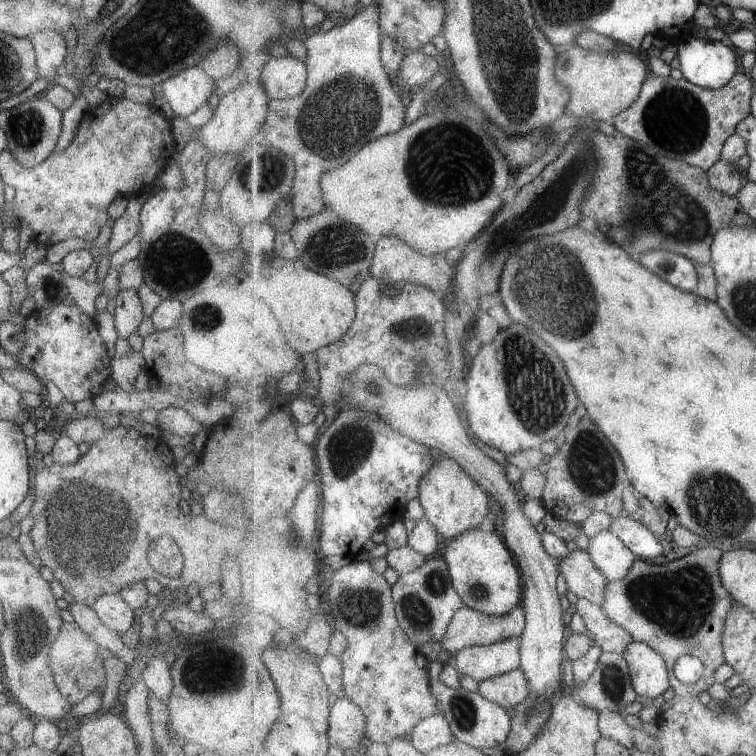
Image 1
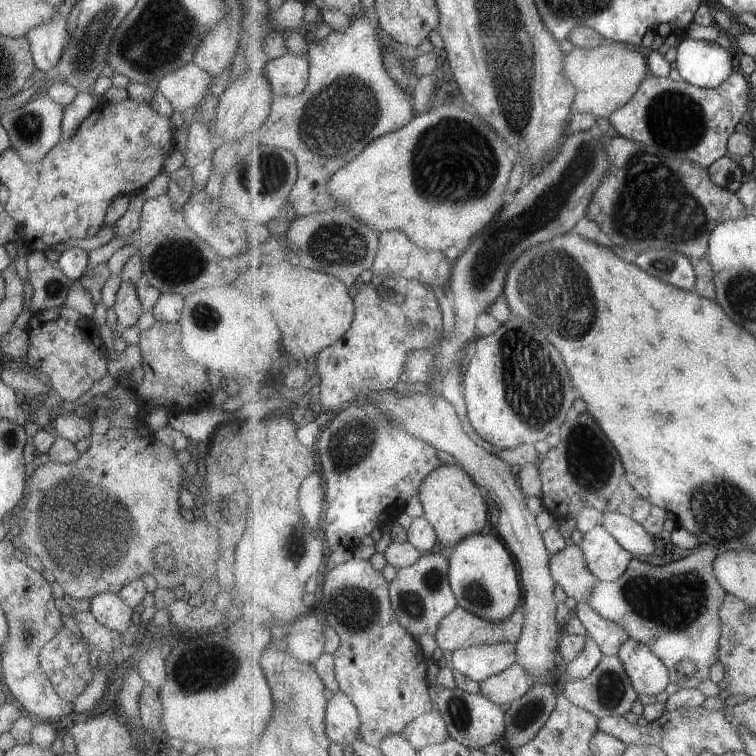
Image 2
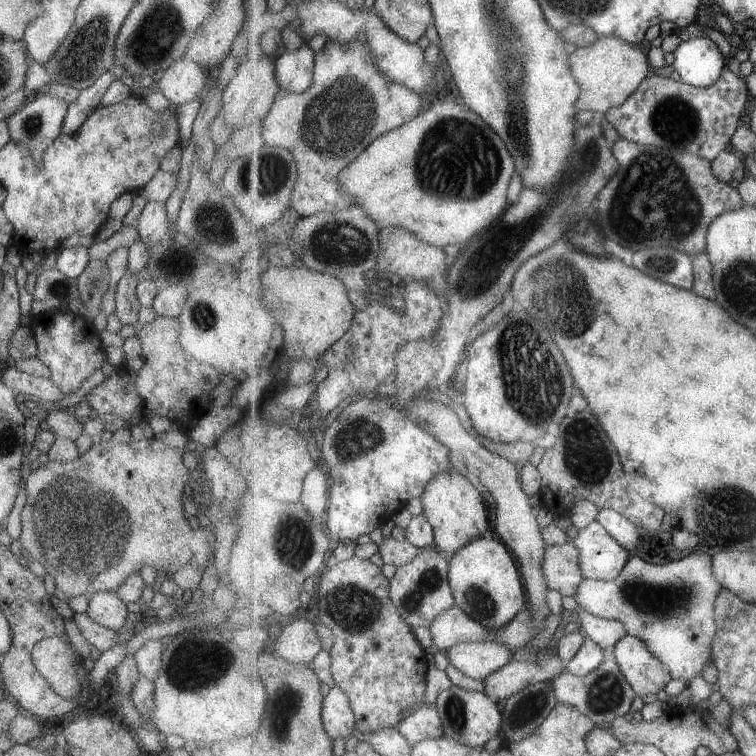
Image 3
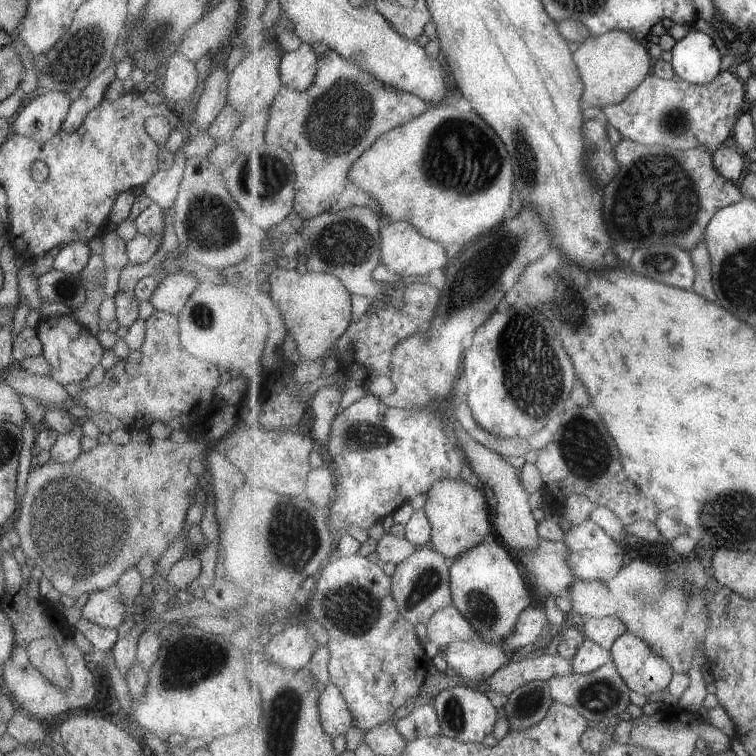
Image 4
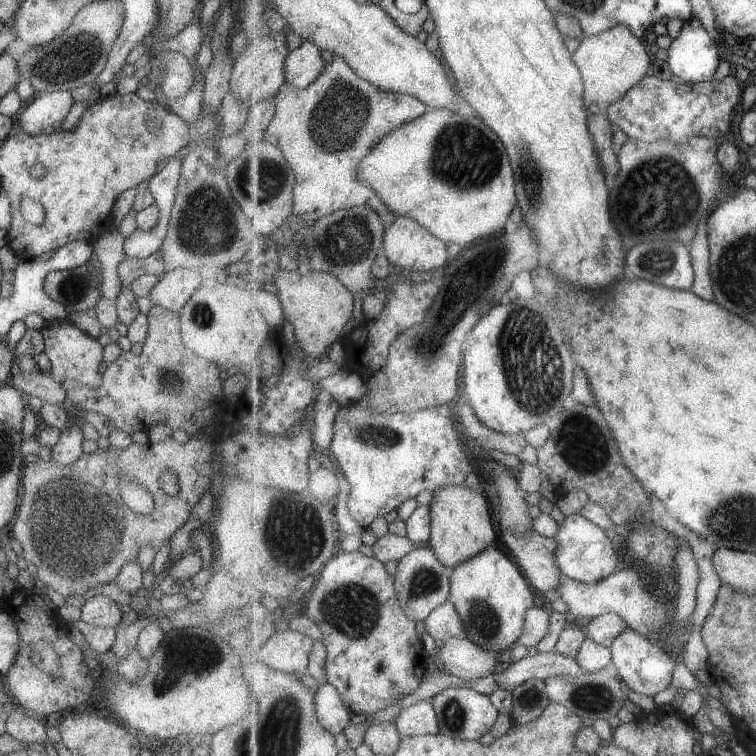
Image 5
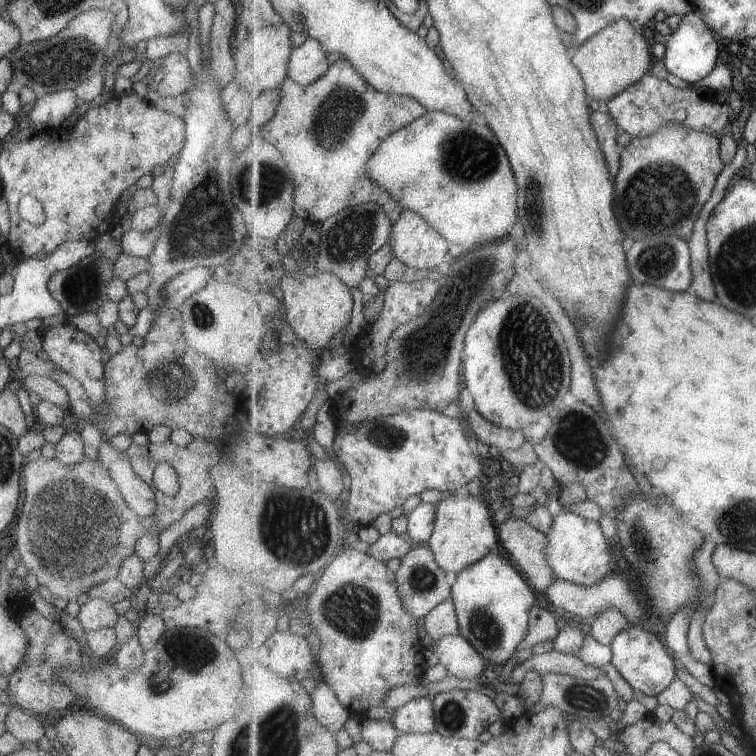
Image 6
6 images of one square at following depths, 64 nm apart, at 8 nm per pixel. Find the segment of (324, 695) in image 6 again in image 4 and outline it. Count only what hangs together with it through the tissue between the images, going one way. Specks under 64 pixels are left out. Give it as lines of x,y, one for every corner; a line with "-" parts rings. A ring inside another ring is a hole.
329,683
320,694
320,717
324,729
333,736
344,735
353,727
352,710
340,686

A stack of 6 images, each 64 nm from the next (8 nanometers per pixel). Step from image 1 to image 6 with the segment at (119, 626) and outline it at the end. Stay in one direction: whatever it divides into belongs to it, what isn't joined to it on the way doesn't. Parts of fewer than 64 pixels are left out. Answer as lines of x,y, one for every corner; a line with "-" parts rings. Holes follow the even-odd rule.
89,599
79,606
77,620
83,630
112,627
118,620
117,612
104,599

